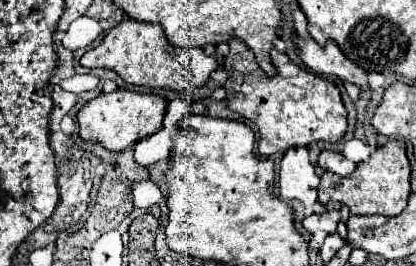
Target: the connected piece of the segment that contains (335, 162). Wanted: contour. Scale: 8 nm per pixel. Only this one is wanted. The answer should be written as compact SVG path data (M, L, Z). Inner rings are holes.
M324 150L318 158L318 164L320 164L320 168L324 168L328 172L334 172L338 176L348 176L356 168L356 164L352 160L348 160L344 154L332 152L332 150Z

